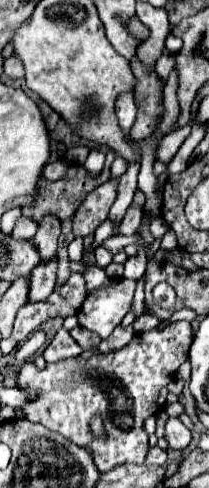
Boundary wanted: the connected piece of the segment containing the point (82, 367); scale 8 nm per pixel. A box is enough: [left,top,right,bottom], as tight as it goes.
[17,322,193,472]

